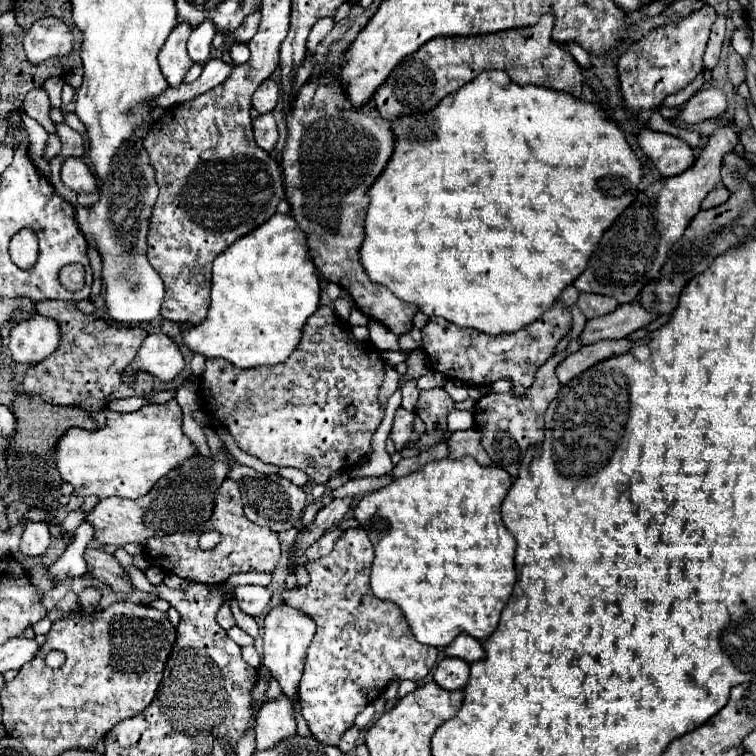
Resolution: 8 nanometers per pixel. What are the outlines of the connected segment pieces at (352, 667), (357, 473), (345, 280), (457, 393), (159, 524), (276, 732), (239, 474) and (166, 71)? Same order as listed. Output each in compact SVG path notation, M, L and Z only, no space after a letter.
M350 528L328 556L306 564L310 572L308 586L282 594L286 604L304 610L318 624L316 636L308 646L298 698L312 736L330 746L338 746L342 734L352 728L354 718L374 698L382 696L388 682L396 678L420 682L438 658L434 646L422 646L414 638L404 612L396 604L382 602L372 594L372 558L374 548L366 532Z
M386 412L386 416L384 416L384 420L382 420L380 428L378 428L378 430L376 430L376 434L374 434L372 454L370 454L370 456L366 456L364 464L360 464L360 466L356 466L354 470L350 470L350 478L382 476L382 474L392 472L392 468L394 468L396 464L390 460L390 456L388 456L388 452L386 452L386 448L384 448L386 438L388 438L390 428L392 428L392 420L394 420L394 414Z
M310 78L290 106L290 114L286 114L288 122L288 138L282 150L282 172L286 186L286 200L292 208L292 218L300 224L300 228L308 234L310 256L318 268L318 272L328 280L344 288L356 302L358 310L372 320L384 324L396 336L408 334L412 330L412 320L418 312L414 304L396 298L386 286L370 282L368 274L360 264L358 250L364 240L364 218L370 204L366 196L368 188L376 182L376 178L386 168L392 152L394 152L394 132L390 130L390 122L380 116L372 102L364 102L354 106L346 100L346 92L338 86L336 78Z
M448 380L444 386L444 389L455 402L464 401L469 397L468 386L460 382Z
M200 454L186 460L180 468L164 476L146 496L138 500L102 498L88 514L86 522L94 526L94 540L102 546L122 546L128 542L144 544L150 536L200 530L208 522L214 496L228 476L228 466Z
M284 694L268 700L256 716L256 750L266 750L292 734L296 734L292 700Z
M234 464L230 478L240 484L244 514L248 520L252 520L258 526L266 526L274 532L284 532L284 530L300 526L300 518L306 508L304 488L292 484L290 480L286 480L282 476L264 476L248 466L242 466L242 464Z
M178 24L170 36L166 38L158 60L160 60L160 70L168 82L168 86L180 86L184 82L186 72L192 66L192 60L186 52L186 40L190 36L192 28L188 24Z

